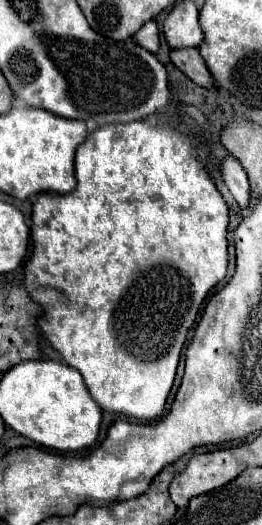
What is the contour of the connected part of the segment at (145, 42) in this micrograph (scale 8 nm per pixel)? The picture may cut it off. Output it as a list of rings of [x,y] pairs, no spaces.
[[[149,20],[137,34],[135,34],[135,42],[143,48],[147,48],[149,52],[157,54],[159,50],[159,30],[157,30],[157,24],[155,20]]]

